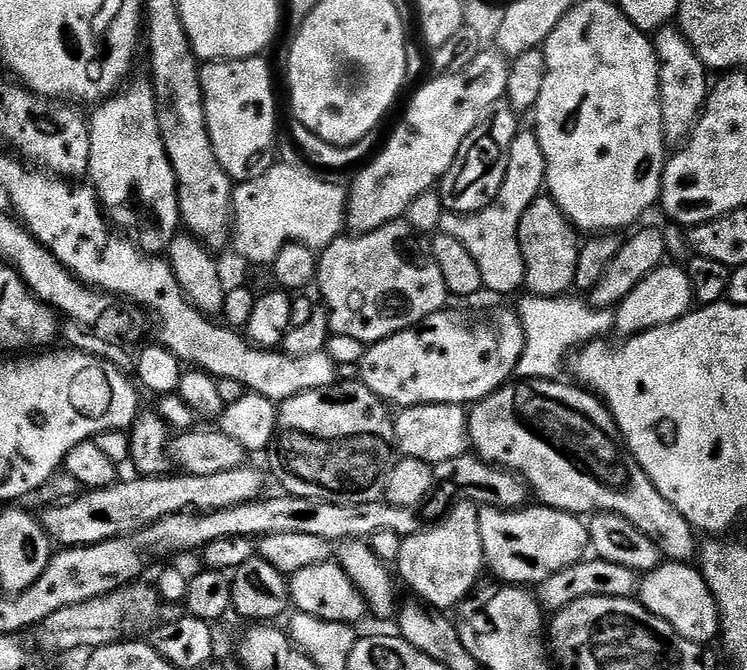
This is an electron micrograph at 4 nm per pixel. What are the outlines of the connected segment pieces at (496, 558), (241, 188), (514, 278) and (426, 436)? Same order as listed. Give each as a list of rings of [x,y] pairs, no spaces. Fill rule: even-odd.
[[[525,506],[515,510],[480,508],[478,530],[482,534],[484,562],[490,572],[492,568],[493,574],[496,575],[493,577],[497,581],[517,586],[539,586],[546,578],[558,574],[558,570],[566,570],[566,566],[574,566],[578,561],[585,559],[589,551],[588,526],[579,515],[563,512],[557,508],[532,507]]]
[[[273,163],[272,167],[253,180],[235,185],[232,193],[232,235],[231,247],[244,260],[252,264],[271,265],[272,259],[287,244],[304,244],[313,250],[323,250],[333,244],[345,231],[348,215],[348,192],[340,184],[331,184],[328,180],[319,180],[300,168],[291,168],[288,164]]]
[[[521,130],[516,133],[514,142],[510,142],[506,178],[494,202],[490,202],[490,206],[486,206],[481,212],[448,212],[442,218],[439,231],[466,246],[482,274],[482,282],[487,291],[508,296],[511,292],[520,292],[524,288],[526,266],[522,258],[522,246],[518,242],[518,226],[522,222],[522,214],[526,214],[526,206],[530,206],[530,202],[537,200],[545,191],[545,178],[546,158],[542,154],[542,146],[536,133],[532,130]]]
[[[415,404],[409,408],[400,408],[397,413],[392,421],[392,429],[396,439],[394,448],[401,457],[439,466],[469,451],[468,412],[465,405]]]

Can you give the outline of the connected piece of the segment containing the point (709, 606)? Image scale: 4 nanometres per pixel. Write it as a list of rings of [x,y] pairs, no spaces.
[[[662,562],[659,566],[652,569],[651,572],[643,573],[638,589],[638,602],[646,610],[650,610],[650,614],[654,614],[658,618],[665,620],[670,626],[674,626],[674,630],[678,634],[682,634],[682,638],[686,638],[695,644],[705,646],[711,645],[712,639],[721,635],[720,631],[720,611],[716,605],[714,594],[710,590],[710,586],[704,580],[704,574],[699,567],[692,564],[674,564],[671,562]]]

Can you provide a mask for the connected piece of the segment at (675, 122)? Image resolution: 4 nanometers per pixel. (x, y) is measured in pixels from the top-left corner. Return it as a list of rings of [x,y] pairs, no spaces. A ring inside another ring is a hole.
[[[665,26],[655,33],[656,57],[660,63],[660,105],[664,138],[669,145],[676,146],[687,140],[692,127],[699,118],[710,91],[709,69],[694,54],[690,42],[676,26]]]

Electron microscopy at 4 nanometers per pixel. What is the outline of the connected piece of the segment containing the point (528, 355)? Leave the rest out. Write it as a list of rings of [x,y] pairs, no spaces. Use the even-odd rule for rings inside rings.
[[[531,294],[525,296],[516,306],[516,313],[522,322],[524,344],[523,354],[518,360],[518,366],[515,370],[515,377],[520,380],[551,380],[555,381],[561,377],[560,372],[566,366],[569,356],[585,344],[601,339],[608,332],[615,329],[615,313],[611,309],[593,308],[587,301],[580,301],[575,296],[565,294],[563,296],[534,296]]]

